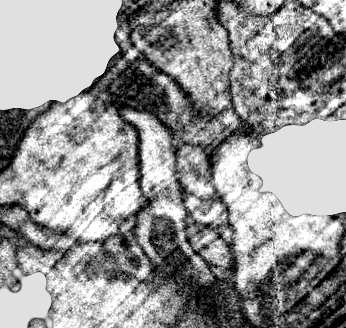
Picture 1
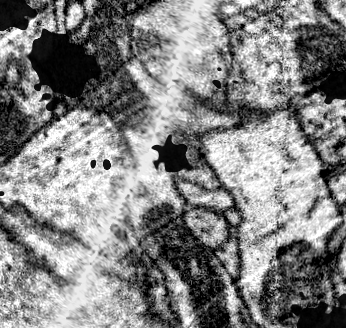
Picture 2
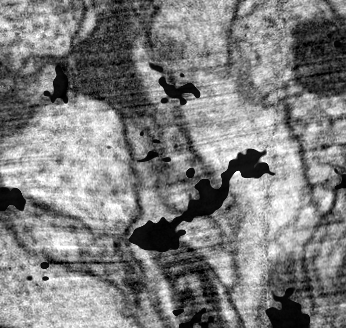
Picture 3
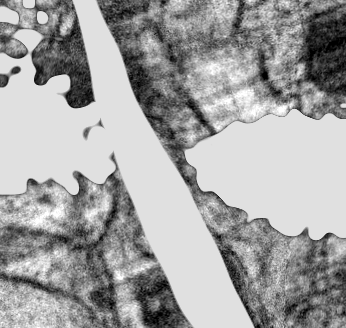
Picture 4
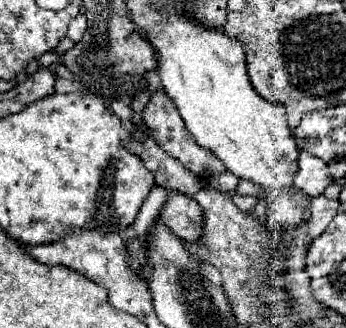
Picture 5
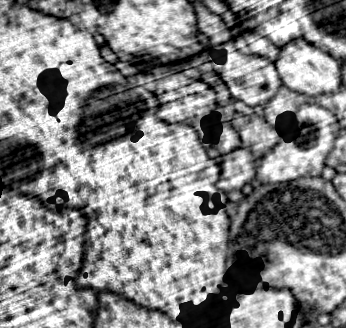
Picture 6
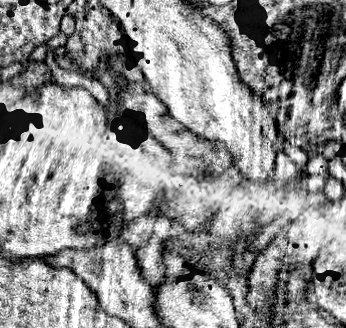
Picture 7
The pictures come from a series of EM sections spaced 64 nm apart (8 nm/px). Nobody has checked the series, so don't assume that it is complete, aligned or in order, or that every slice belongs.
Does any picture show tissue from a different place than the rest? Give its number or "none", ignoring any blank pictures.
6

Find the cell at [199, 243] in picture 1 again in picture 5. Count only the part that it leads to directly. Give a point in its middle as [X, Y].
[183, 216]

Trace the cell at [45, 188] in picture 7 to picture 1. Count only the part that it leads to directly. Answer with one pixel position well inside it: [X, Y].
[75, 168]

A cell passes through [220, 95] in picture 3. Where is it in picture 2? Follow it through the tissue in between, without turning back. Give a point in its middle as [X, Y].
[285, 284]

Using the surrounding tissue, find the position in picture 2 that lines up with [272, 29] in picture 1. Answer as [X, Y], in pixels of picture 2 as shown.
[279, 34]

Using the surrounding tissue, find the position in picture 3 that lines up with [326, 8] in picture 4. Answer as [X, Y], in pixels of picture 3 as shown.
[308, 15]

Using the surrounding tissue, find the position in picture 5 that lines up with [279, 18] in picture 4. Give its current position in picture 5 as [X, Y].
[258, 24]

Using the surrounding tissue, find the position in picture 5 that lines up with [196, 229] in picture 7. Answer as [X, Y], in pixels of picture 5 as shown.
[180, 231]

